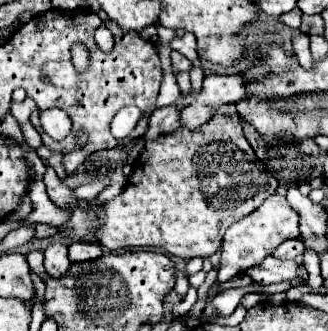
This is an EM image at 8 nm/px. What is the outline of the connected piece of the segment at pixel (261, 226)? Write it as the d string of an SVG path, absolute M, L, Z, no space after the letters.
M281 195L267 197L259 209L255 209L253 213L249 213L243 219L239 219L237 223L233 223L227 229L227 233L223 237L223 245L221 245L217 281L223 283L223 281L229 281L229 279L241 275L243 271L247 271L247 269L255 267L257 263L261 263L285 239L299 237L297 221L299 221L297 213L289 207L285 197L281 197Z

